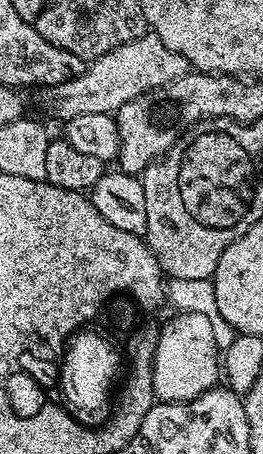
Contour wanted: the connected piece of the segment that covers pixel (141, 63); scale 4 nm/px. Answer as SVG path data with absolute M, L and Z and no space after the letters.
M148 34L129 42L125 46L117 46L117 50L109 50L109 54L98 56L84 67L82 74L64 84L52 88L44 88L38 94L43 108L60 122L77 118L77 114L112 114L119 111L125 102L133 102L146 92L156 92L166 84L172 84L177 78L186 76L189 65L177 50L169 50L161 38Z

